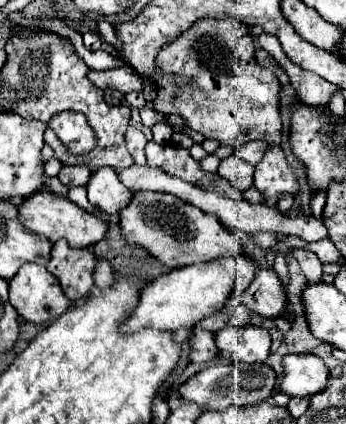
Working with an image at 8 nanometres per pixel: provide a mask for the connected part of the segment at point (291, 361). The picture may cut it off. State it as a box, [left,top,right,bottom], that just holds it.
[280,355,330,397]

